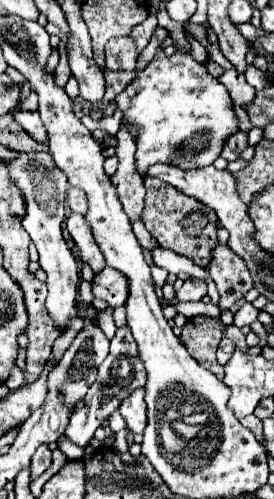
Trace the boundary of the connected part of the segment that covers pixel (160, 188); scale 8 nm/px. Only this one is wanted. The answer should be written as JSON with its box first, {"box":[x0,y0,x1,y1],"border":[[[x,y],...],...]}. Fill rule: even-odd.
{"box":[143,177,219,267],"border":[[[145,177],[145,189],[147,197],[145,197],[143,223],[147,231],[157,239],[161,247],[193,259],[201,267],[207,267],[211,263],[211,255],[217,245],[217,231],[219,231],[217,213],[207,209],[201,201],[187,197],[173,185],[163,185],[163,181],[157,181],[157,177]]]}

